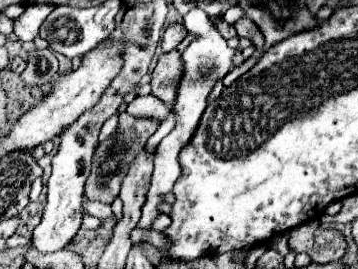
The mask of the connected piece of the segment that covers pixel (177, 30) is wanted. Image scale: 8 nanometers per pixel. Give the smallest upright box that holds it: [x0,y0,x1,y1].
[162,24,186,52]

